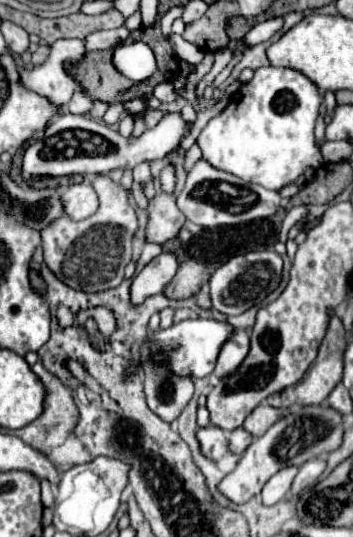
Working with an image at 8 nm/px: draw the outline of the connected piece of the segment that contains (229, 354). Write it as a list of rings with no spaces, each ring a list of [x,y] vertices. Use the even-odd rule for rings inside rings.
[[[237,329],[233,331],[231,339],[227,339],[227,343],[223,343],[221,351],[219,351],[219,359],[217,359],[217,365],[215,365],[215,375],[217,377],[225,377],[229,373],[233,373],[241,361],[245,359],[249,351],[249,337],[243,329]]]

